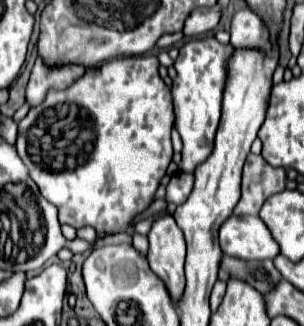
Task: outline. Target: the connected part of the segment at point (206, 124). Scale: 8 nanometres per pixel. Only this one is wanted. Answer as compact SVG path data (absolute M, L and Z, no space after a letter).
M213 35L205 39L191 39L187 41L179 57L175 61L177 77L173 79L173 107L175 107L175 127L179 129L183 148L179 173L171 177L167 185L167 201L181 205L193 189L195 181L193 173L198 164L202 163L213 151L215 133L221 119L221 103L223 103L223 89L227 85L229 73L229 59L233 55L233 45L219 43Z

